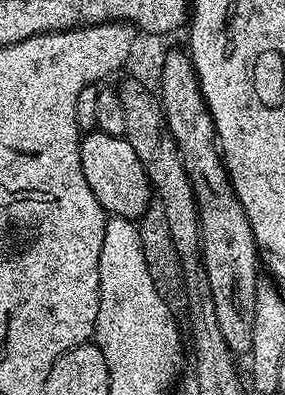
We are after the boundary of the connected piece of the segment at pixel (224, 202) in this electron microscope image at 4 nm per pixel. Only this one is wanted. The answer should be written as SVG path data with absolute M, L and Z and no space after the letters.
M171 50L166 53L157 94L161 99L166 129L175 140L195 192L199 231L203 238L203 265L209 278L209 290L213 294L213 306L217 310L217 326L221 326L221 338L225 338L232 353L250 353L253 310L257 307L257 282L261 279L261 257L253 238L253 226L249 226L249 218L237 194L231 189L231 180L227 177L227 167L223 164L215 135L215 123L186 51Z

